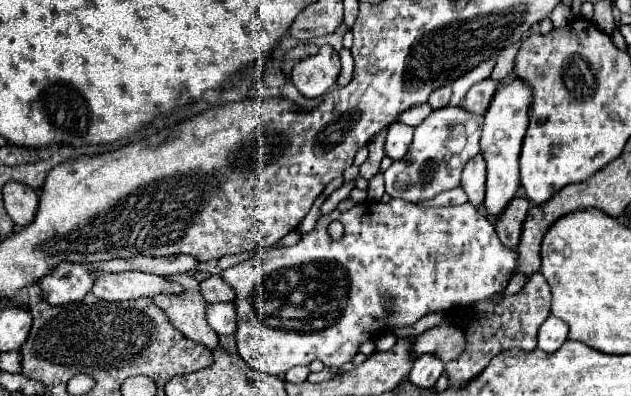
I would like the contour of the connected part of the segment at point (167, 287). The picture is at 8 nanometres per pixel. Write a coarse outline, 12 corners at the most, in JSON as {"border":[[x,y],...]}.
{"border":[[103,272],[91,290],[119,302],[181,288],[163,276]]}

